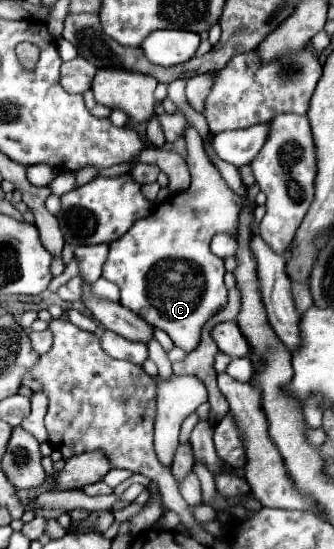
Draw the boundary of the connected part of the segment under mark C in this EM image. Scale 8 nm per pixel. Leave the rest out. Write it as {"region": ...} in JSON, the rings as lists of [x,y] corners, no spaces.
{"region":[[[187,125],[187,165],[191,171],[189,189],[169,197],[149,217],[133,223],[133,227],[111,241],[109,259],[103,277],[119,285],[121,303],[163,329],[177,347],[193,351],[199,345],[203,325],[227,305],[227,289],[223,283],[223,259],[209,249],[215,233],[235,235],[241,197],[229,189],[221,173],[207,159],[199,133]]]}

